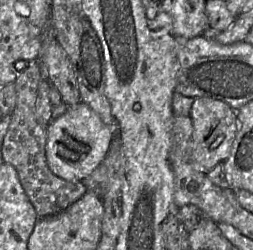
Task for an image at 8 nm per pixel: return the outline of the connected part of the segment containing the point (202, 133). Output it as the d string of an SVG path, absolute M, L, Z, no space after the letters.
M199 97L192 104L190 117L193 125L193 158L201 170L208 173L217 163L224 162L230 154L237 129L236 111L221 100Z

